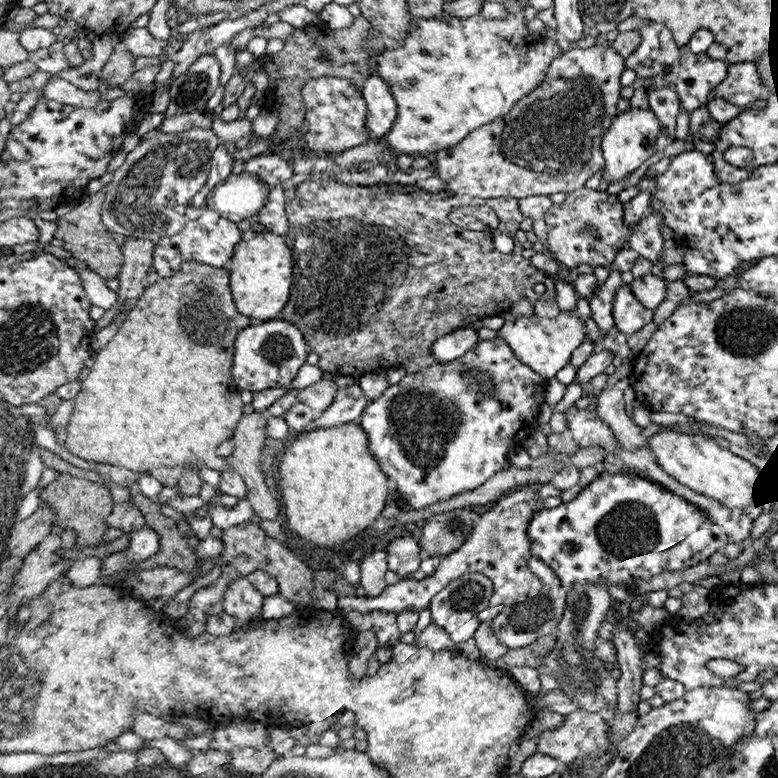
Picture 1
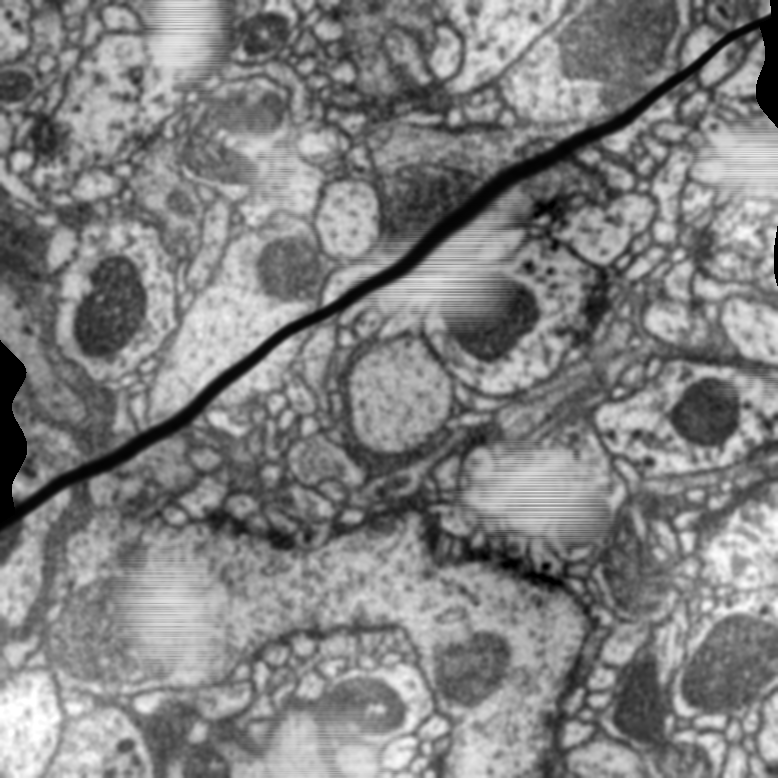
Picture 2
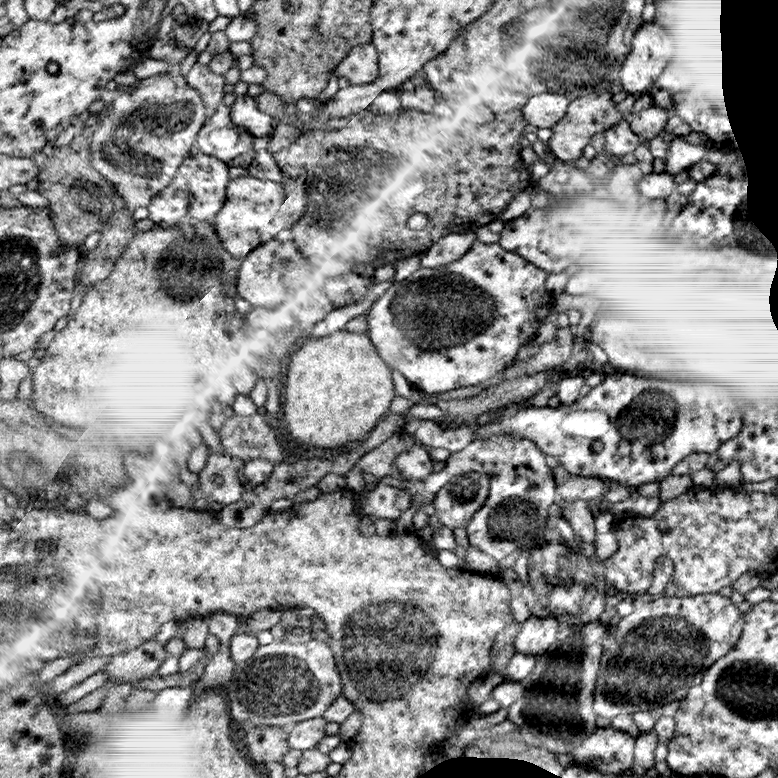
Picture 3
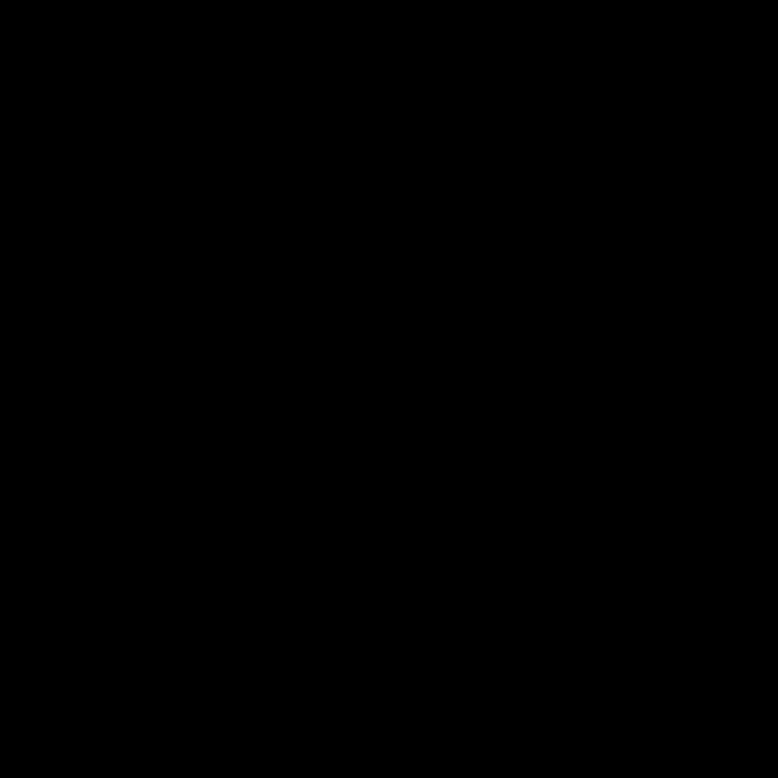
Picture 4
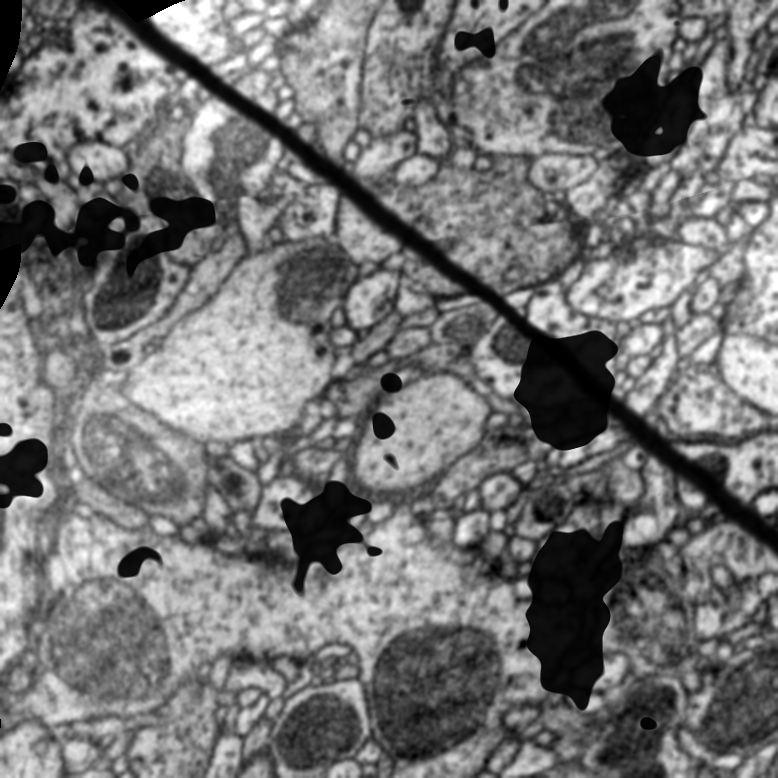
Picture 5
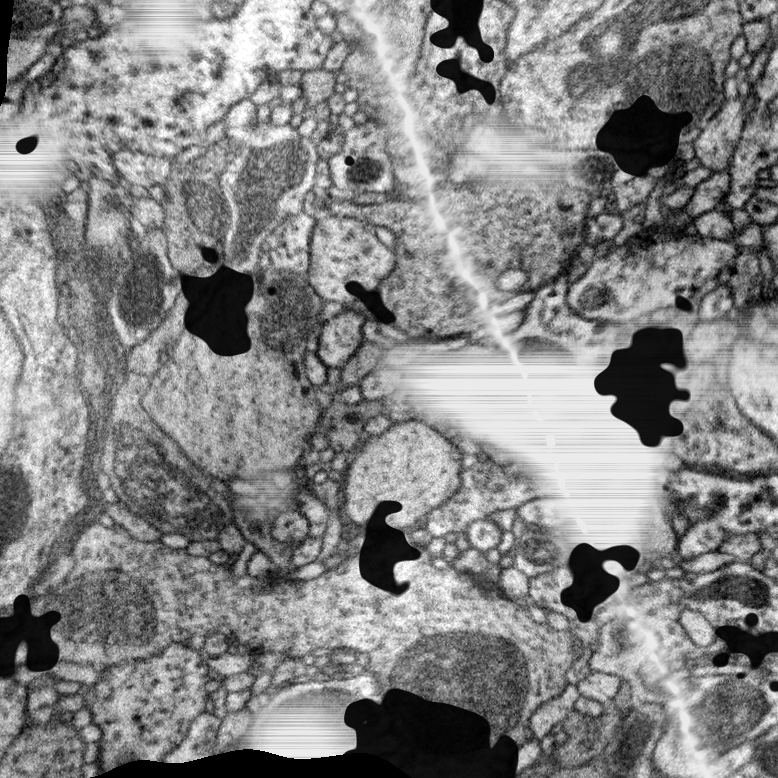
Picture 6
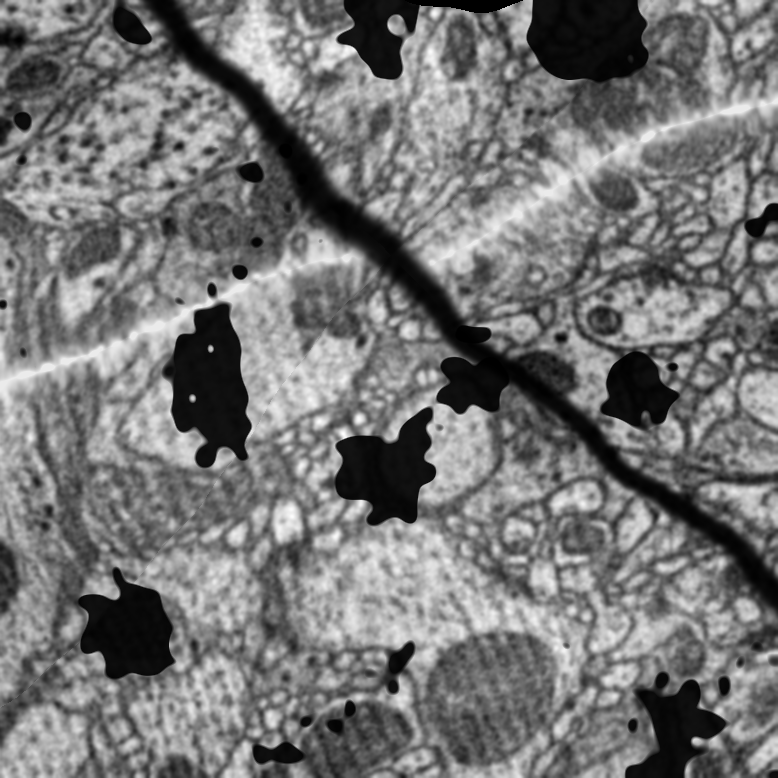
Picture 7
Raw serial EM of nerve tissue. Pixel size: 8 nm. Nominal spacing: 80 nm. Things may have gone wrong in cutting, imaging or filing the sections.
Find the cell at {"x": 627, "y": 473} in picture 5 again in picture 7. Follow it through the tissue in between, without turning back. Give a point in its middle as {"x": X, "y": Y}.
{"x": 531, "y": 469}

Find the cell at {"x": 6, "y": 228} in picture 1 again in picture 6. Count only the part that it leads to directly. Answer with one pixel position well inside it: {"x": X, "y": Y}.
{"x": 136, "y": 168}

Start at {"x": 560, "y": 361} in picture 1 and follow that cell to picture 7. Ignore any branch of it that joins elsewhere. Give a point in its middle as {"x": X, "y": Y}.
{"x": 655, "y": 310}

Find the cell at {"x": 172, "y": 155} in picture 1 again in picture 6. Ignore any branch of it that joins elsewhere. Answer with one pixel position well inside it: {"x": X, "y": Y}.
{"x": 270, "y": 181}

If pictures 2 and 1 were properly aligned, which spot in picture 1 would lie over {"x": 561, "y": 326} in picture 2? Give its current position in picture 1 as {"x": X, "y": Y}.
{"x": 495, "y": 434}

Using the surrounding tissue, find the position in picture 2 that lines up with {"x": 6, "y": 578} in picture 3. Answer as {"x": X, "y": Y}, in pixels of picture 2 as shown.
{"x": 92, "y": 596}

